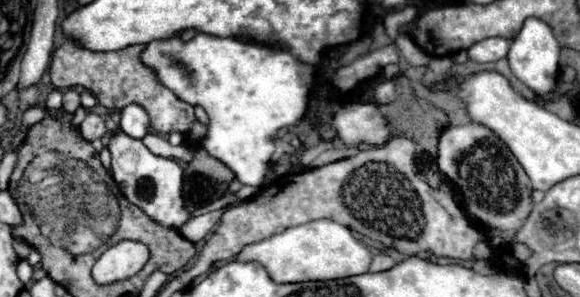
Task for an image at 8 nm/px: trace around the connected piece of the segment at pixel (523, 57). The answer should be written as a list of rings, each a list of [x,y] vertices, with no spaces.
[[[525,19],[521,31],[511,39],[511,47],[509,47],[509,67],[513,71],[513,75],[525,83],[531,91],[535,91],[537,95],[545,95],[551,93],[555,89],[557,83],[557,69],[559,69],[559,43],[551,31],[551,27],[541,21],[541,19]]]

